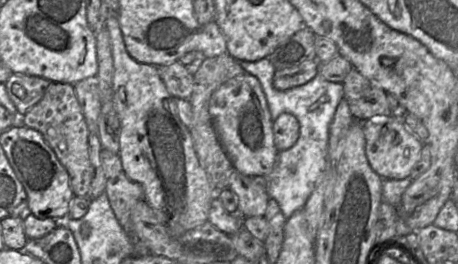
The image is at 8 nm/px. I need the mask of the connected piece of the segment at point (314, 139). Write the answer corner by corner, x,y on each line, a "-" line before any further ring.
268,58
255,62
237,61
246,73
255,76
260,82
271,120
276,120
282,113
289,113
299,123
299,137
295,145
278,152
274,167
267,176
254,177
263,182
269,198
278,203
284,217
288,219
293,213
304,207
308,197
327,171
329,130
336,108
344,99
343,85
327,81
318,73
304,85
280,91
273,85
276,69

